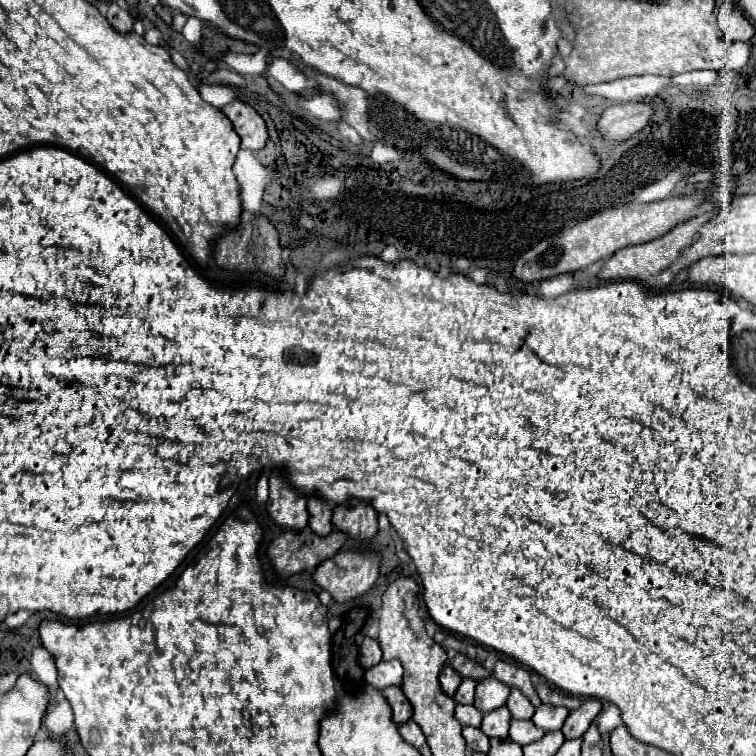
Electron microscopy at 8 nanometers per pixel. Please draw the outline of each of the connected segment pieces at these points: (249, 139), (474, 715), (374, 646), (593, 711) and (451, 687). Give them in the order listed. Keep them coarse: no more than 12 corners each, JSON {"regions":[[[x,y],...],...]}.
{"regions":[[[240,100],[222,106],[242,148],[260,150],[268,138],[266,124]],[[456,706],[454,716],[462,726],[480,726],[484,714],[476,706]],[[364,638],[360,666],[366,670],[382,660],[378,640]],[[596,698],[584,700],[562,726],[566,738],[580,738],[602,708]],[[448,666],[440,672],[442,690],[452,696],[460,684],[460,674]]]}

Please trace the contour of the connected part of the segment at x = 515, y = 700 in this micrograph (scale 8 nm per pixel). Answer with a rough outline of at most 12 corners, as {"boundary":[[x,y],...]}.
{"boundary":[[512,688],[506,708],[512,718],[530,720],[534,706]]}

